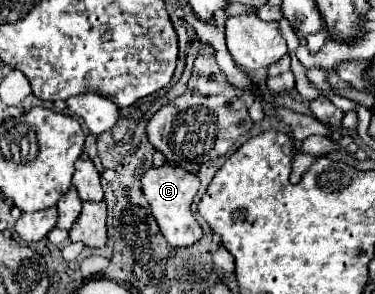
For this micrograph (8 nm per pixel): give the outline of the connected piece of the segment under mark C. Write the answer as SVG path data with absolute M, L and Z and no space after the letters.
M170 165L152 167L142 175L142 191L150 203L152 215L162 235L172 247L190 247L202 239L202 227L198 225L198 221L192 217L192 211L190 211L190 205L198 187L200 187L198 177L180 167L170 167Z

